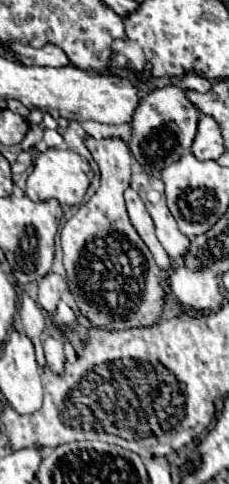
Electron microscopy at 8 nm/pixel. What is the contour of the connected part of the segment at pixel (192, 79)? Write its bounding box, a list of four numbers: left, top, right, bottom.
[182,74,212,94]

